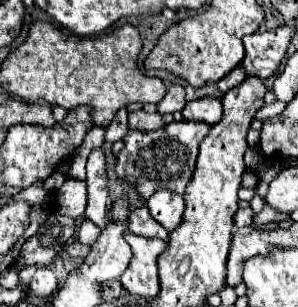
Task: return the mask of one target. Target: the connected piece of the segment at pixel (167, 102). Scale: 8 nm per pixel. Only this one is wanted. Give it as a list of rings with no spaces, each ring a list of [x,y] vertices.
[[[172,84],[166,92],[166,96],[156,104],[158,106],[158,112],[160,114],[168,114],[168,112],[178,112],[182,110],[186,104],[186,98],[184,98],[184,88],[180,84]]]

